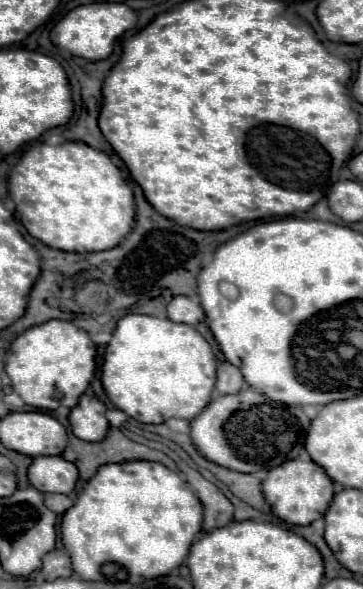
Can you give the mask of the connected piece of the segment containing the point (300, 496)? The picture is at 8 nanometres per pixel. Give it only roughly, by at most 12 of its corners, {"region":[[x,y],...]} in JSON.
{"region":[[291,459],[269,471],[263,495],[285,523],[327,511],[333,481],[317,463]]}

